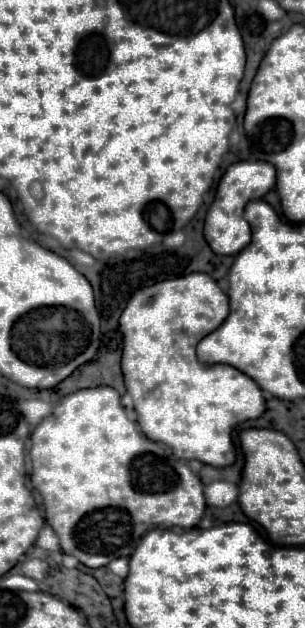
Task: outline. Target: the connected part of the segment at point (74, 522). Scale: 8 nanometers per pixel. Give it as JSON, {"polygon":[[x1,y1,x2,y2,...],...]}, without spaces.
{"polygon":[[98,386,98,388,86,388,86,390,76,390,68,396,64,396,60,400,58,406,54,406,52,414,46,416,32,432,30,436,30,460,32,460,32,474,30,474,30,482,34,486,34,490,42,496,44,500,44,516,46,516,46,522,52,526,52,530,56,532,58,540,60,540,60,548,64,554,72,554,74,558,78,558,84,566,88,568,100,568,100,566,106,566,110,560,114,558,120,558,120,556,126,556,134,550,134,546,138,544,138,540,154,526,166,526,166,528,172,528,172,526,178,526,178,528,194,528,204,510,206,510,206,504,204,504,204,494,202,494,202,482,200,478,186,466,182,464,180,460,176,460,170,452,168,446,164,444,158,444,158,442,152,442,148,440,138,428,136,424,126,416,126,410,120,406,120,394,110,388,110,386]]}

